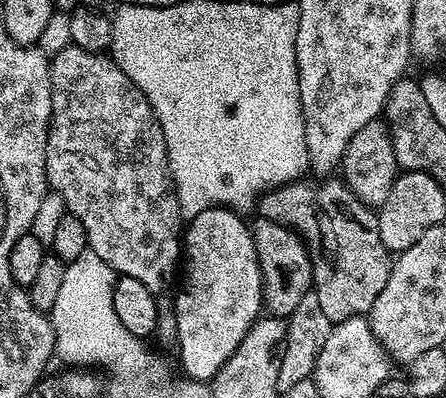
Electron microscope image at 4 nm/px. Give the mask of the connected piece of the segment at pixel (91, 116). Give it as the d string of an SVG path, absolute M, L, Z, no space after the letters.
M65 44L65 47L56 55L52 55L49 63L51 72L51 116L49 117L49 151L47 152L47 180L49 190L52 193L63 196L63 204L66 211L79 224L83 224L83 229L87 231L88 249L99 256L120 276L131 276L134 280L139 280L148 290L160 292L169 286L169 281L173 278L173 273L178 273L179 263L183 258L183 215L181 205L177 199L177 190L173 187L173 174L169 170L167 160L167 144L163 140L163 128L143 92L121 69L114 64L112 57L104 53L92 54L83 48L72 44Z

